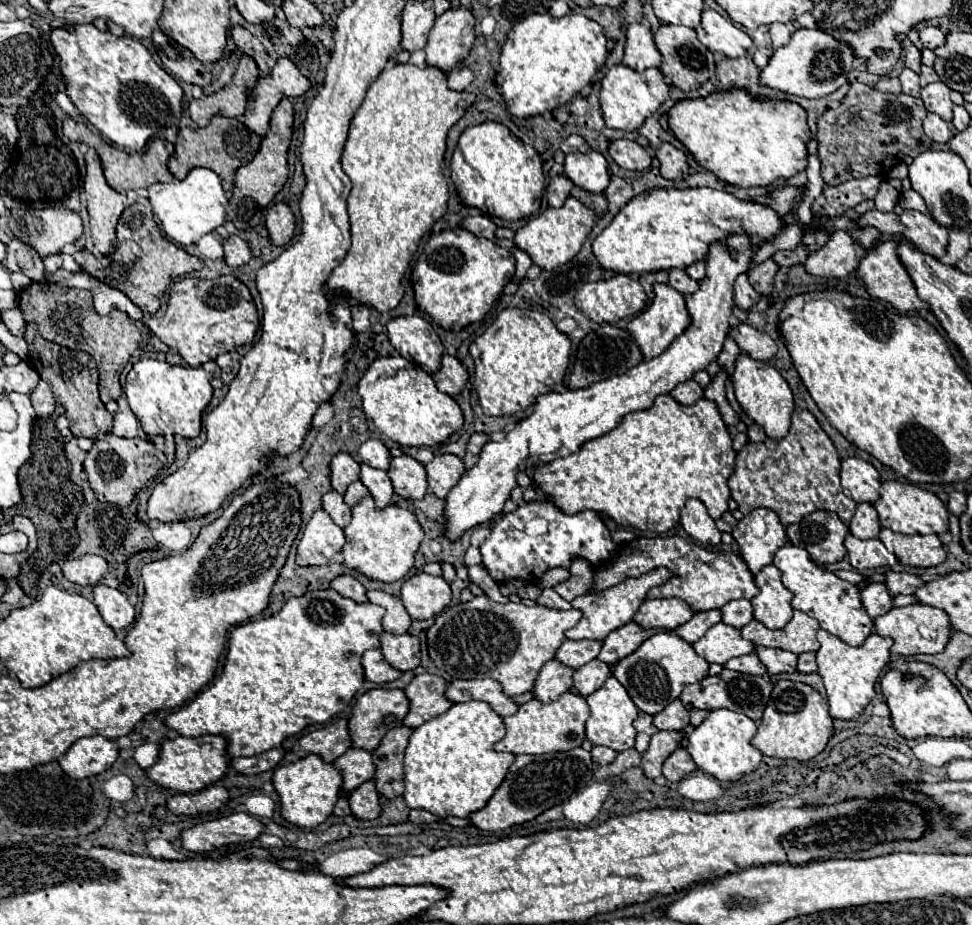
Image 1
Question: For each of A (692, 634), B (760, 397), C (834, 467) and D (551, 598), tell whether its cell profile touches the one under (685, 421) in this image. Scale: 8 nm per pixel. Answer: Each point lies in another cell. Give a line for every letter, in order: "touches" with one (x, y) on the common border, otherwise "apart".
A: apart
B: apart
C: touches (730, 476)
D: apart

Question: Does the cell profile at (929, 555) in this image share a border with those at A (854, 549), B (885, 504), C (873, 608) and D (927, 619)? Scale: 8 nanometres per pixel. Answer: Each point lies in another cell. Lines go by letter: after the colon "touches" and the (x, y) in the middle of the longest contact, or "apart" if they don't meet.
A: touches (888, 549)
B: touches (908, 533)
C: apart
D: apart

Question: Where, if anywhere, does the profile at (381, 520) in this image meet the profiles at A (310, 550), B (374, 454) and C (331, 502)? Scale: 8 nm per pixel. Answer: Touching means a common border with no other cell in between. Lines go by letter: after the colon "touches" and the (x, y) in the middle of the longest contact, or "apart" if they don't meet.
A: touches (344, 543)
B: apart
C: touches (350, 519)

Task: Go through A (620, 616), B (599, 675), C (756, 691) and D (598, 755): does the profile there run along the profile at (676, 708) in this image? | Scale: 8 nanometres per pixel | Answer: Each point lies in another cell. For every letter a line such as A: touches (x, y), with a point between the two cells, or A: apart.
A: apart
B: apart
C: touches (684, 703)
D: apart

